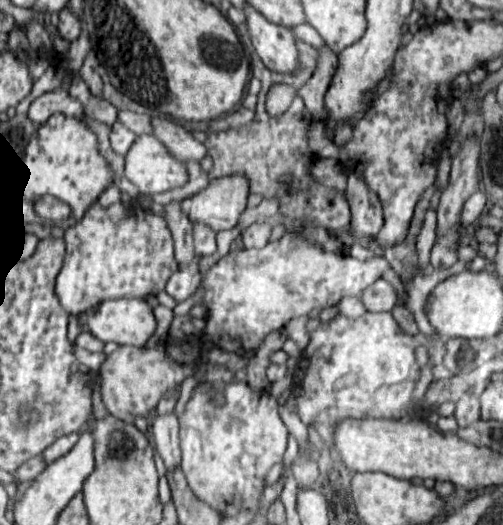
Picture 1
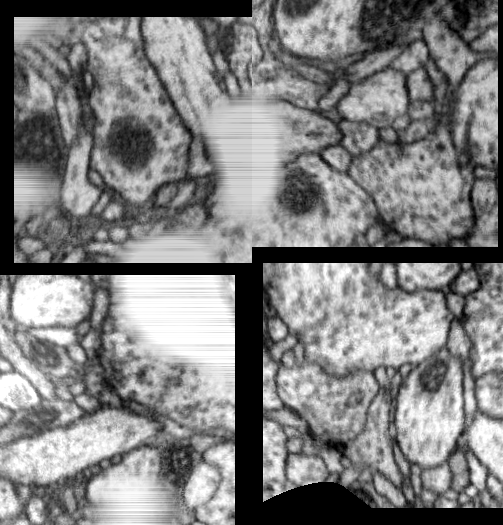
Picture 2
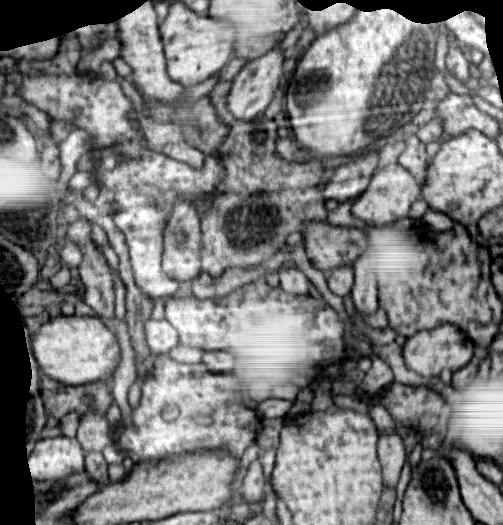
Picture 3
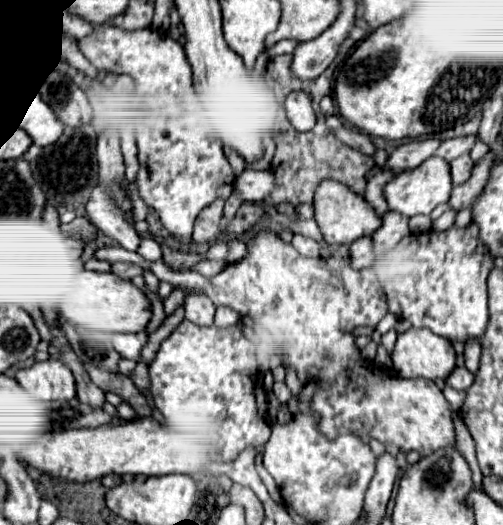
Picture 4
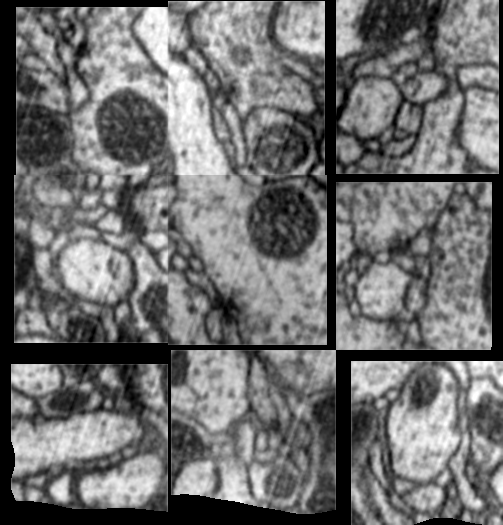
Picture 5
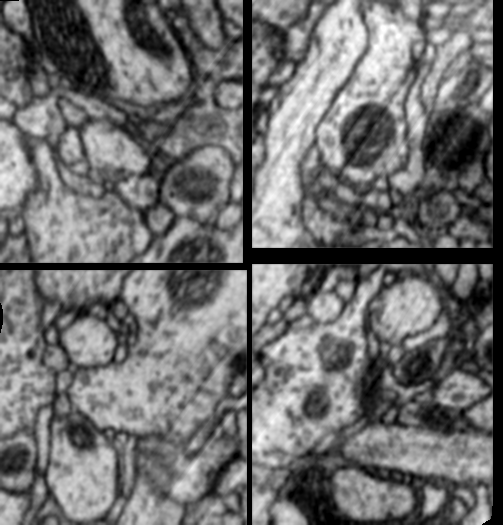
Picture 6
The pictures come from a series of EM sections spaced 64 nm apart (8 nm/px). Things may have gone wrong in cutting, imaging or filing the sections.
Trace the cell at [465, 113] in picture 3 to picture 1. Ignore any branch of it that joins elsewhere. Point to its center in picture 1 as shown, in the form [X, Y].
[59, 102]

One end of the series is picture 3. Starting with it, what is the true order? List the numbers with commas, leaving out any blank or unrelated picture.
3, 1, 4, 2, 6, 5

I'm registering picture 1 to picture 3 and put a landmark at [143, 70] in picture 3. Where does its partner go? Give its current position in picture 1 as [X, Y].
[385, 24]

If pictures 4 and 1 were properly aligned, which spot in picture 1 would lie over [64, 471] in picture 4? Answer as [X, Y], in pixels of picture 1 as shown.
[491, 486]

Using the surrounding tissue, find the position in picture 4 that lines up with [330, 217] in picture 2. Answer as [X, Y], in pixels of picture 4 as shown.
[349, 307]

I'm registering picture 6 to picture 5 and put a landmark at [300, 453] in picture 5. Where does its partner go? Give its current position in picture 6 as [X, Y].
[189, 503]

